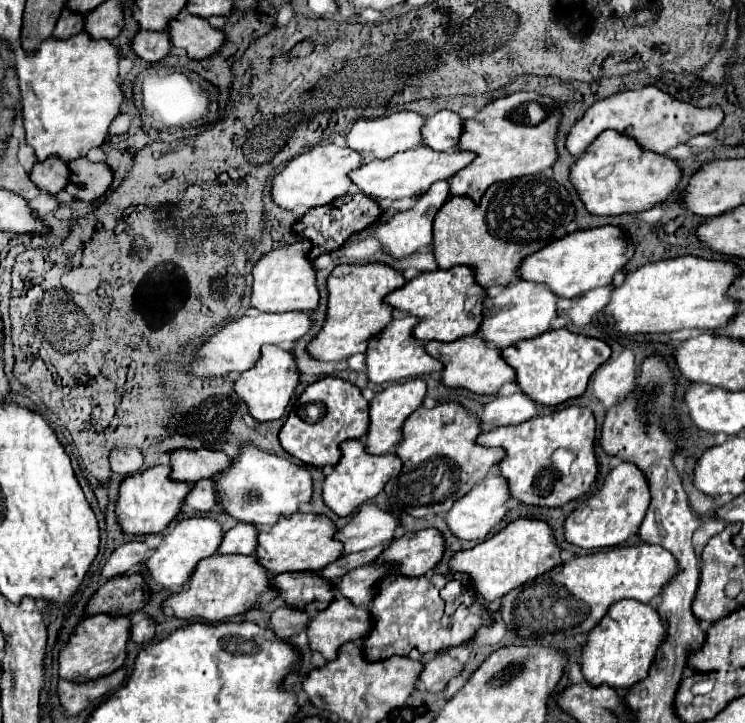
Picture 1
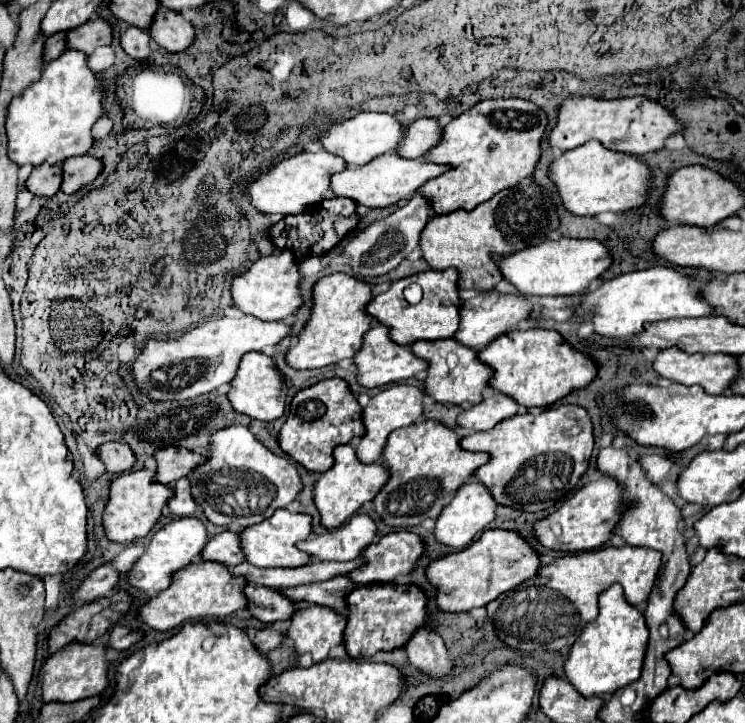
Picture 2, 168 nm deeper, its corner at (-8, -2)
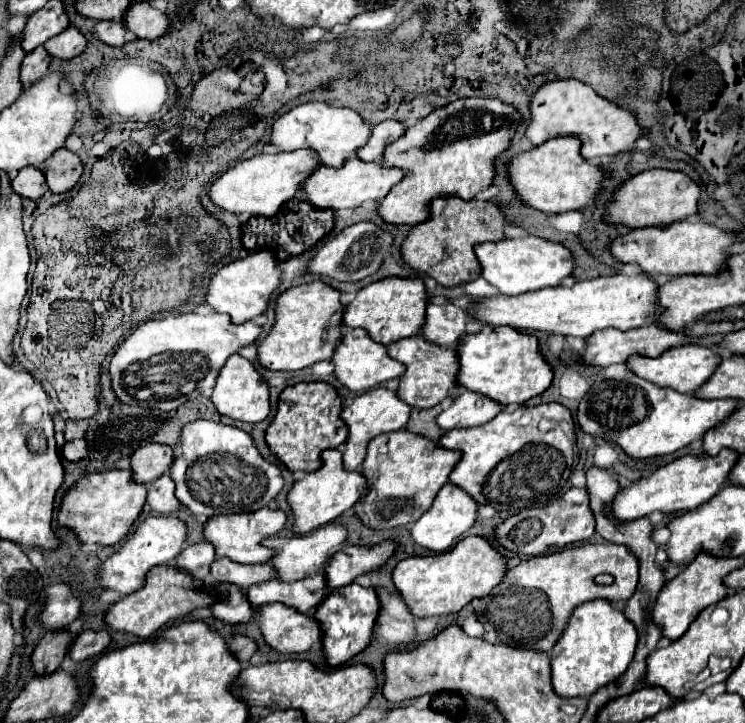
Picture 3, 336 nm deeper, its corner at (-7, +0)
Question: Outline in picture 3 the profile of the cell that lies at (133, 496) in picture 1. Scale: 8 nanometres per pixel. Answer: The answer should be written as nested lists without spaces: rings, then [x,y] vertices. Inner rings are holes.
[[[103,471],[81,477],[73,487],[63,495],[57,525],[67,527],[75,533],[79,543],[99,543],[99,545],[115,545],[129,533],[131,525],[139,517],[145,505],[147,489],[131,481],[131,471]]]

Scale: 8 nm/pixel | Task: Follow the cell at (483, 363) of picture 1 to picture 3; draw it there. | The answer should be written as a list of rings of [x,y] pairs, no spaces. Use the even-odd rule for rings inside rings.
[[[419,335],[399,339],[387,347],[387,353],[391,359],[405,365],[405,373],[399,377],[397,397],[405,401],[409,407],[421,407],[429,409],[439,405],[443,399],[449,397],[449,389],[453,389],[455,375],[457,375],[457,353],[453,349],[443,349],[439,345],[431,345],[429,341],[423,341]]]

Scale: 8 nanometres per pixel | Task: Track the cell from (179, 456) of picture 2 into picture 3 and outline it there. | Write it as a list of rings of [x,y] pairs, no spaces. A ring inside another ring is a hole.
[[[149,443],[139,447],[131,455],[131,471],[133,481],[137,483],[149,483],[155,481],[155,477],[161,477],[171,467],[173,461],[173,449],[169,445]]]

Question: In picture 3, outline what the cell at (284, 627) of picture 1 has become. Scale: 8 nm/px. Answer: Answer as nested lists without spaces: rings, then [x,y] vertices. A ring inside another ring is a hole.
[[[235,635],[233,641],[229,643],[229,651],[239,659],[239,661],[249,661],[249,657],[257,651],[257,645],[253,639],[245,635]]]

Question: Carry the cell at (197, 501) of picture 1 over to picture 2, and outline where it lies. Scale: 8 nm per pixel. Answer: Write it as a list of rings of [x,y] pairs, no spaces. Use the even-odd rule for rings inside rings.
[[[184,477],[184,479],[180,479],[180,481],[176,481],[174,485],[174,497],[172,497],[172,501],[168,503],[168,507],[176,513],[176,515],[180,515],[180,517],[190,517],[190,515],[194,515],[196,511],[198,511],[198,503],[196,503],[196,499],[192,497],[192,485],[190,485],[190,481]]]

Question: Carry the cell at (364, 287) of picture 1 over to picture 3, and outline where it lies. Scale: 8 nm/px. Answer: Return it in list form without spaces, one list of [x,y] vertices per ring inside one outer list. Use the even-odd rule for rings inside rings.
[[[321,281],[305,283],[283,291],[275,299],[275,323],[257,345],[257,361],[273,371],[297,371],[317,361],[331,359],[335,341],[341,337],[341,293]]]

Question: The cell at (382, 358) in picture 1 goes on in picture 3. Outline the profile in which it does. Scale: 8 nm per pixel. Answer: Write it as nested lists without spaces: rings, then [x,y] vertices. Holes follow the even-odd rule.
[[[343,329],[341,341],[335,347],[335,353],[331,357],[331,363],[335,365],[333,375],[339,379],[341,385],[345,385],[351,391],[367,391],[371,387],[377,387],[389,379],[395,379],[403,373],[403,363],[395,363],[391,357],[387,357],[385,345],[379,345],[377,341],[371,341],[371,337],[367,337],[367,333],[363,333],[363,329]]]

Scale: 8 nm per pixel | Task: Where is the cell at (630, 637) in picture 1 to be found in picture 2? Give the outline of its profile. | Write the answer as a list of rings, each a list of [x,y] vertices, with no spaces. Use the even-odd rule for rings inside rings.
[[[612,585],[600,595],[598,617],[582,631],[580,639],[570,647],[564,671],[568,681],[586,697],[612,695],[614,691],[640,679],[646,649],[648,625],[644,613],[624,599],[618,585]]]

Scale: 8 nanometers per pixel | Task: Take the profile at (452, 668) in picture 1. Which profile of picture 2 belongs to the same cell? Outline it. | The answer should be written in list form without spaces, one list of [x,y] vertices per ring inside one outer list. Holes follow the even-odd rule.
[[[418,631],[418,635],[412,637],[412,643],[408,643],[406,653],[410,663],[430,679],[444,679],[454,671],[454,659],[436,631]]]

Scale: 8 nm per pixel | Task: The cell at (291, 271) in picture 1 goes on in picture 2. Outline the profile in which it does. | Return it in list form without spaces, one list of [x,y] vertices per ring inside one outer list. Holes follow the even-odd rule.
[[[282,249],[258,259],[246,273],[234,279],[232,299],[240,311],[262,321],[278,321],[296,315],[298,309],[304,305],[304,299],[300,295],[300,269],[296,263],[296,255],[290,249]]]

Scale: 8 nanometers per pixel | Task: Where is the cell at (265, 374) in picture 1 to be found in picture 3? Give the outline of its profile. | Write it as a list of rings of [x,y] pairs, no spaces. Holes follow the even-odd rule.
[[[231,355],[227,359],[227,363],[223,365],[223,369],[219,371],[211,401],[221,415],[231,417],[235,421],[259,423],[269,415],[269,387],[267,387],[267,383],[261,379],[257,369],[247,359],[243,359],[239,355]]]

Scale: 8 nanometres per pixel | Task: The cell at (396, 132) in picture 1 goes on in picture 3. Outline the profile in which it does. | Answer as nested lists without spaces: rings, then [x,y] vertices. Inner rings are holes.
[[[303,103],[287,113],[283,113],[271,127],[269,145],[277,147],[279,151],[295,151],[295,149],[311,149],[317,153],[321,165],[339,167],[347,159],[347,153],[353,153],[367,141],[367,135],[371,135],[371,127],[365,125],[359,113],[345,107],[333,107],[327,103]]]

